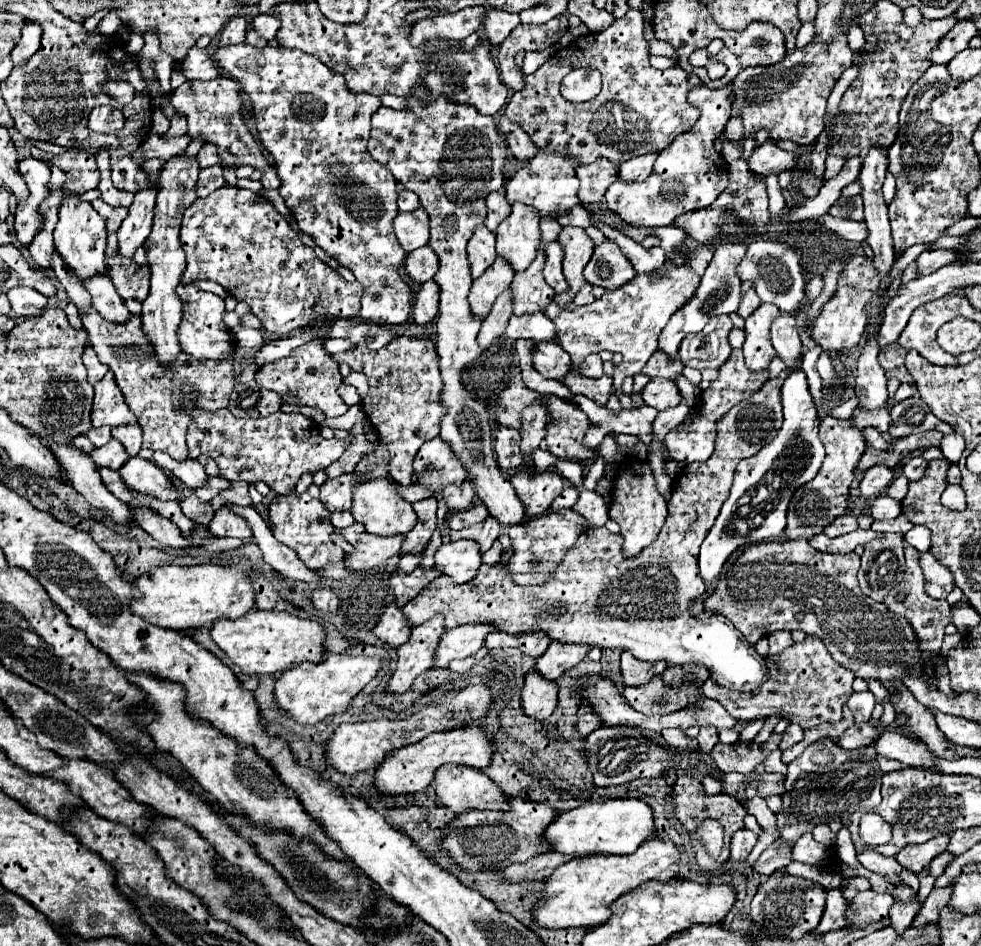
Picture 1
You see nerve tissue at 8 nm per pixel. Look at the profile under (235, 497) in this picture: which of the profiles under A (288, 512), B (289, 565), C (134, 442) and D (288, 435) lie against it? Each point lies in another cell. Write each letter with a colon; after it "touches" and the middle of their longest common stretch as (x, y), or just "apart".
A: apart
B: touches (239, 505)
C: apart
D: touches (241, 480)

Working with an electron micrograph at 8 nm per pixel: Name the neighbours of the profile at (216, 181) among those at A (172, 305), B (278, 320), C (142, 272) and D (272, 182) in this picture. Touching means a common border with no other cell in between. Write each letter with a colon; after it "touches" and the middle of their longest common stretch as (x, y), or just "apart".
A: touches (196, 183)
B: touches (211, 192)
C: apart
D: apart

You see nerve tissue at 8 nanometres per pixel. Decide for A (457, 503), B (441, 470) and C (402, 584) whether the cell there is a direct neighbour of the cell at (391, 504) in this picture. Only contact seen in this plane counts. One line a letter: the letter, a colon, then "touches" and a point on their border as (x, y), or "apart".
A: apart
B: apart
C: apart

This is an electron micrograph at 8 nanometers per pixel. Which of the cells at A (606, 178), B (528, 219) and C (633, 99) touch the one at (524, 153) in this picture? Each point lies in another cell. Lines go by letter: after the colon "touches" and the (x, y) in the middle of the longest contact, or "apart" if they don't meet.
A: apart
B: apart
C: touches (523, 130)

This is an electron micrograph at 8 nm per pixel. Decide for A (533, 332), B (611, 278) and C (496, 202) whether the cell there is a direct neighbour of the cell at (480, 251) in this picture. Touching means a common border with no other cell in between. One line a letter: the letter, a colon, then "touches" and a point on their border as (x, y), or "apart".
A: apart
B: apart
C: touches (487, 228)

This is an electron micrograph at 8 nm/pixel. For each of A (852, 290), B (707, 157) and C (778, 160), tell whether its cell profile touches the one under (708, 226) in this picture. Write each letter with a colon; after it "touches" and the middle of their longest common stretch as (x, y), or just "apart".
A: apart
B: touches (715, 198)
C: touches (752, 171)

